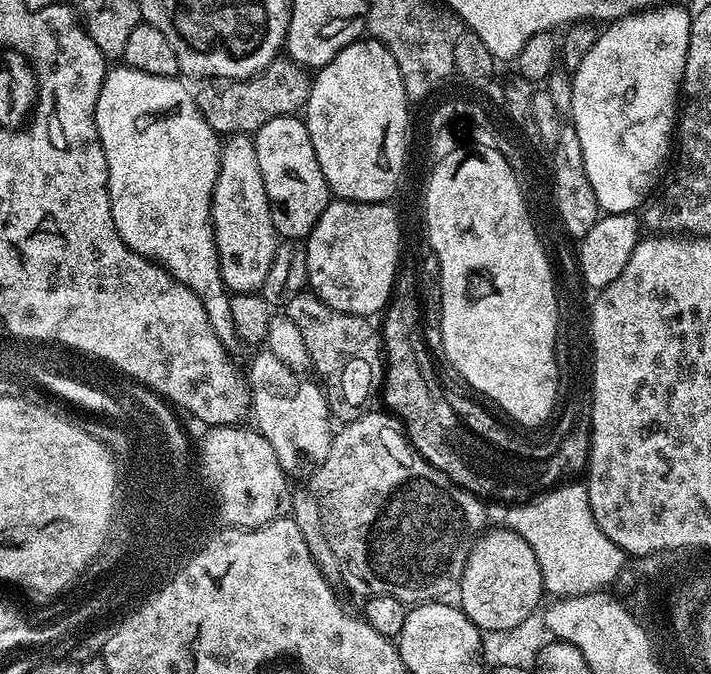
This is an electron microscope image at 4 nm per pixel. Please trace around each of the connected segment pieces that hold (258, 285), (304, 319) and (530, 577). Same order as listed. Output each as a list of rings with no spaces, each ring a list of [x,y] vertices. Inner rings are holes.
[[[251,135],[229,136],[220,149],[220,169],[212,195],[212,237],[216,239],[216,253],[220,259],[220,273],[229,293],[256,292],[263,289],[266,270],[274,262],[274,250],[278,243],[276,227],[272,221],[272,207],[266,198],[266,186],[262,182],[262,170],[258,170],[256,141]]]
[[[308,290],[290,298],[286,305],[286,315],[298,326],[299,333],[306,342],[311,367],[316,370],[315,375],[326,389],[333,417],[340,422],[353,419],[371,398],[372,383],[375,380],[377,383],[382,372],[382,336],[377,325],[375,328],[371,319],[351,316],[326,306]]]
[[[499,526],[492,533],[489,531],[486,539],[472,548],[460,579],[458,607],[481,633],[510,631],[533,619],[532,611],[541,607],[540,595],[544,596],[545,592],[542,570],[534,550],[517,533]]]

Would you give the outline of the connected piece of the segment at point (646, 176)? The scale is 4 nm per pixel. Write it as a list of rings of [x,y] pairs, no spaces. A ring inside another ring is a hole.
[[[663,6],[613,20],[605,27],[608,28],[605,32],[597,35],[582,64],[571,73],[573,108],[570,126],[578,134],[578,142],[582,142],[586,178],[590,178],[594,198],[598,198],[605,213],[636,212],[649,199],[647,196],[664,168],[664,159],[671,148],[673,151],[691,25],[692,16],[686,9]]]

